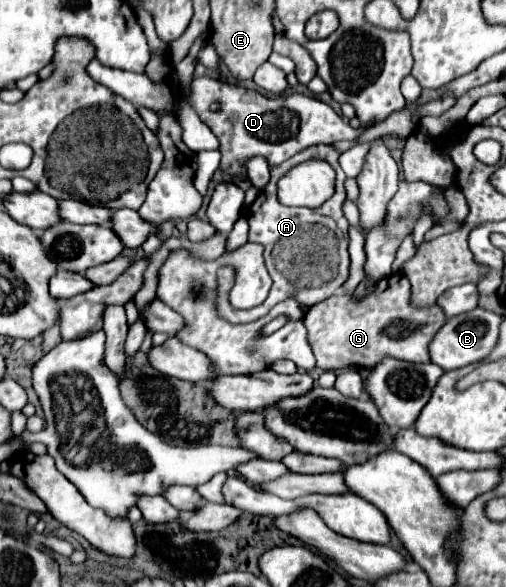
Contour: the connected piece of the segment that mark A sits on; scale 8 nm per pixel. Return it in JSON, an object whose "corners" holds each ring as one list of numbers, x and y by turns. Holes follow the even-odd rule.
{"corners":[[320,143,320,145,312,145,312,147,296,153,294,157,290,157,284,163,272,167,270,183,260,191,258,199,250,207,250,215,248,215,250,235,248,235,248,241,264,245,264,261,266,261,270,277,274,279,274,285,272,285,272,291,269,292,266,301,262,305,246,309,246,311,234,309,228,301,228,291,232,289,234,273,228,267,222,267,218,271,216,311,224,321,234,323,234,325,256,321,256,319,264,317,276,303,284,301,286,297,294,297,302,305,310,307,310,305,316,305,318,301,324,301,324,299,332,297,336,293,336,289,344,285,344,281,348,279,350,257,348,257,348,221,342,213,342,205,346,201,346,189,344,189,346,175,338,165,338,157,340,157,338,149,334,149,332,145,322,145],[308,157,326,157,330,161,330,165,338,173,338,191,332,195,332,199,328,203,324,203,318,209,282,207,276,199,276,191,274,191,276,181,288,169,292,169,300,161,306,161]]}

